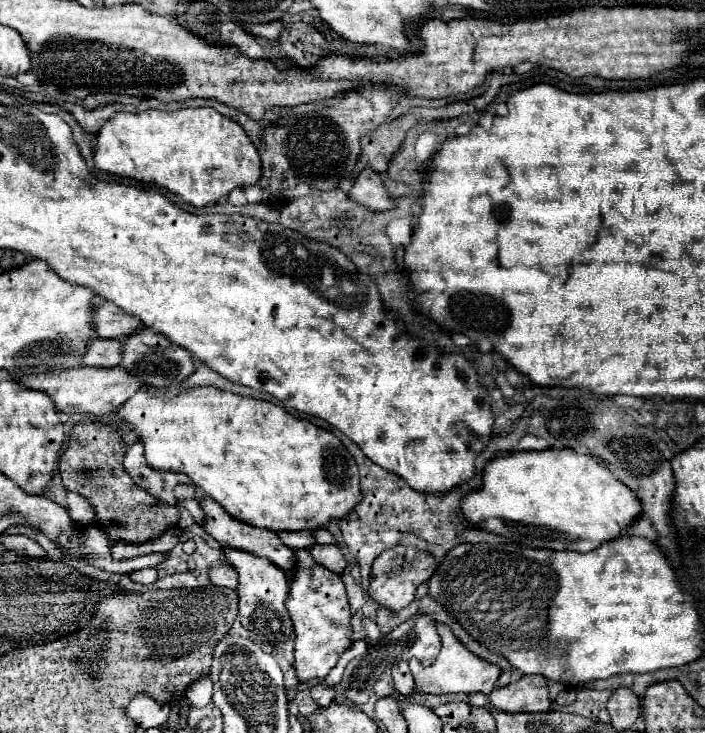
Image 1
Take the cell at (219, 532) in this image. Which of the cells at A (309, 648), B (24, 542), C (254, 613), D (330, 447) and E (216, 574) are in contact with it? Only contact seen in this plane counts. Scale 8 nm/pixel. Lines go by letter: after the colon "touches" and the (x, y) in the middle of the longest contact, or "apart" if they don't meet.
A: touches (296, 564)
B: apart
C: touches (259, 556)
D: touches (238, 518)
E: apart

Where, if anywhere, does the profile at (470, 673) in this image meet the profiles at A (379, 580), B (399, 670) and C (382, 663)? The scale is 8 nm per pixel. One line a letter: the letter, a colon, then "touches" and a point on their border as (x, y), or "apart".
A: apart
B: touches (411, 675)
C: touches (439, 641)

